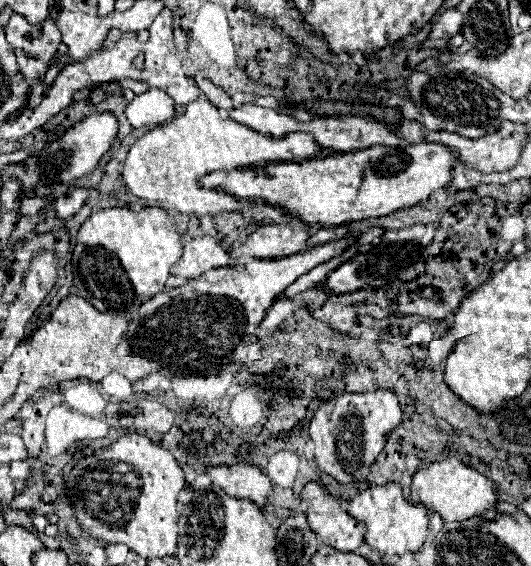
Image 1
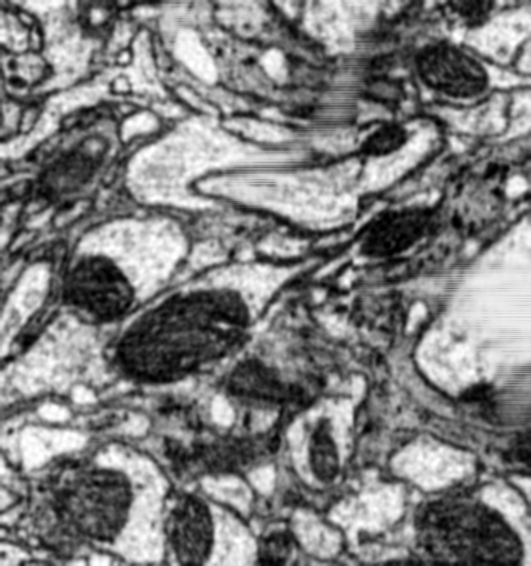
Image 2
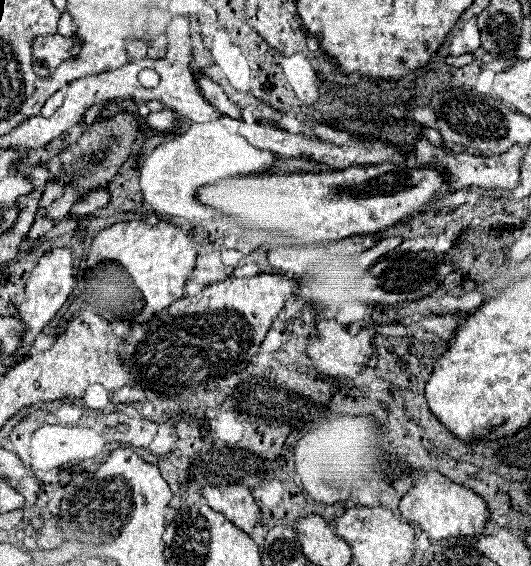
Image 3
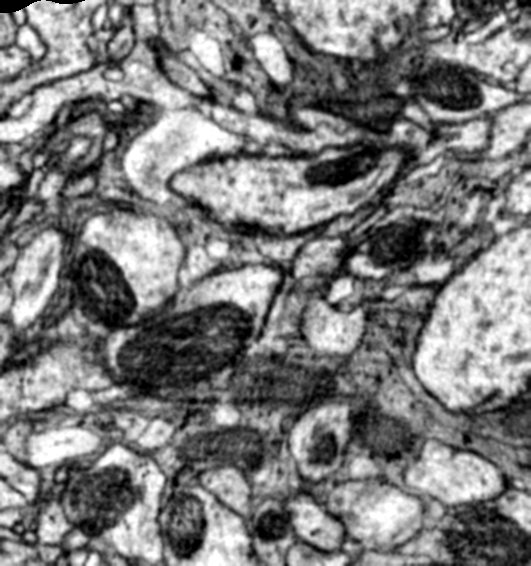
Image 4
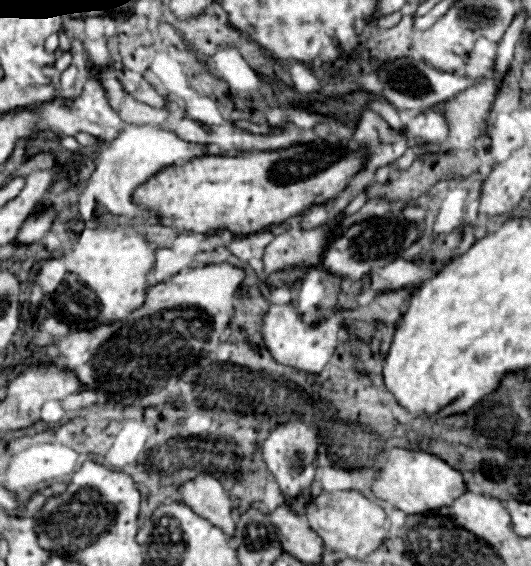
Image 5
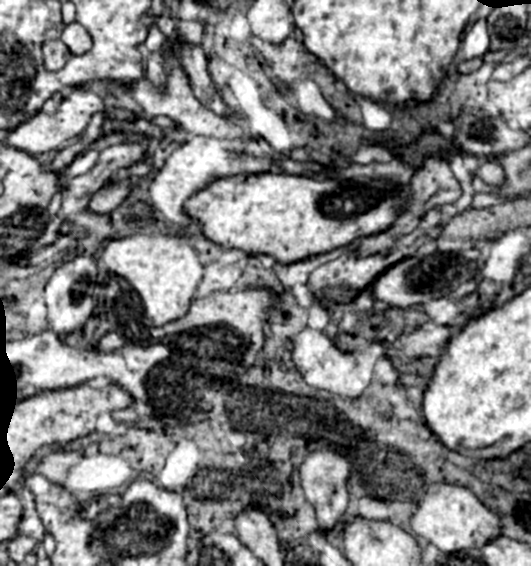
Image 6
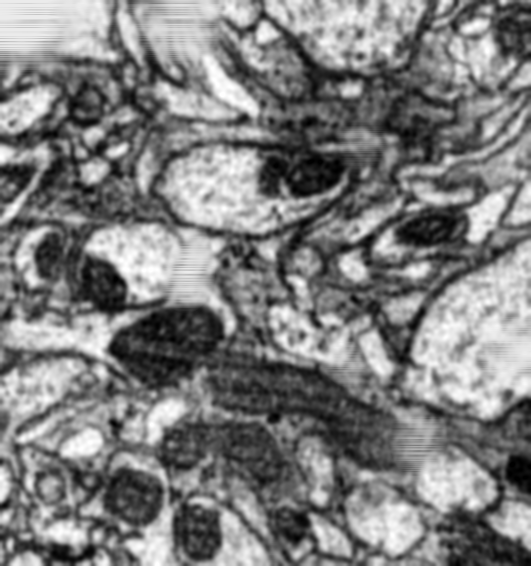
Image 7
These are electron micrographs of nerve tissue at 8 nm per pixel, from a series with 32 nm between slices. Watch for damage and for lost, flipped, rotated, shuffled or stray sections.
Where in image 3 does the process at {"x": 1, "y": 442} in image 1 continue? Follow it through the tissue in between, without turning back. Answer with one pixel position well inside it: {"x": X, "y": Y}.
{"x": 5, "y": 464}

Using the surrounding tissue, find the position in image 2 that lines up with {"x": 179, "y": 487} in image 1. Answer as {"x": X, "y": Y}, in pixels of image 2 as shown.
{"x": 164, "y": 492}

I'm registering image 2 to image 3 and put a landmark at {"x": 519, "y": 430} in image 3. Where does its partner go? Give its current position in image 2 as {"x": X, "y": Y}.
{"x": 507, "y": 393}

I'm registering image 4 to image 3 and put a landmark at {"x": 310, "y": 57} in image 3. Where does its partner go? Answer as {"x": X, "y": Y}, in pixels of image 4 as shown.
{"x": 278, "y": 33}

